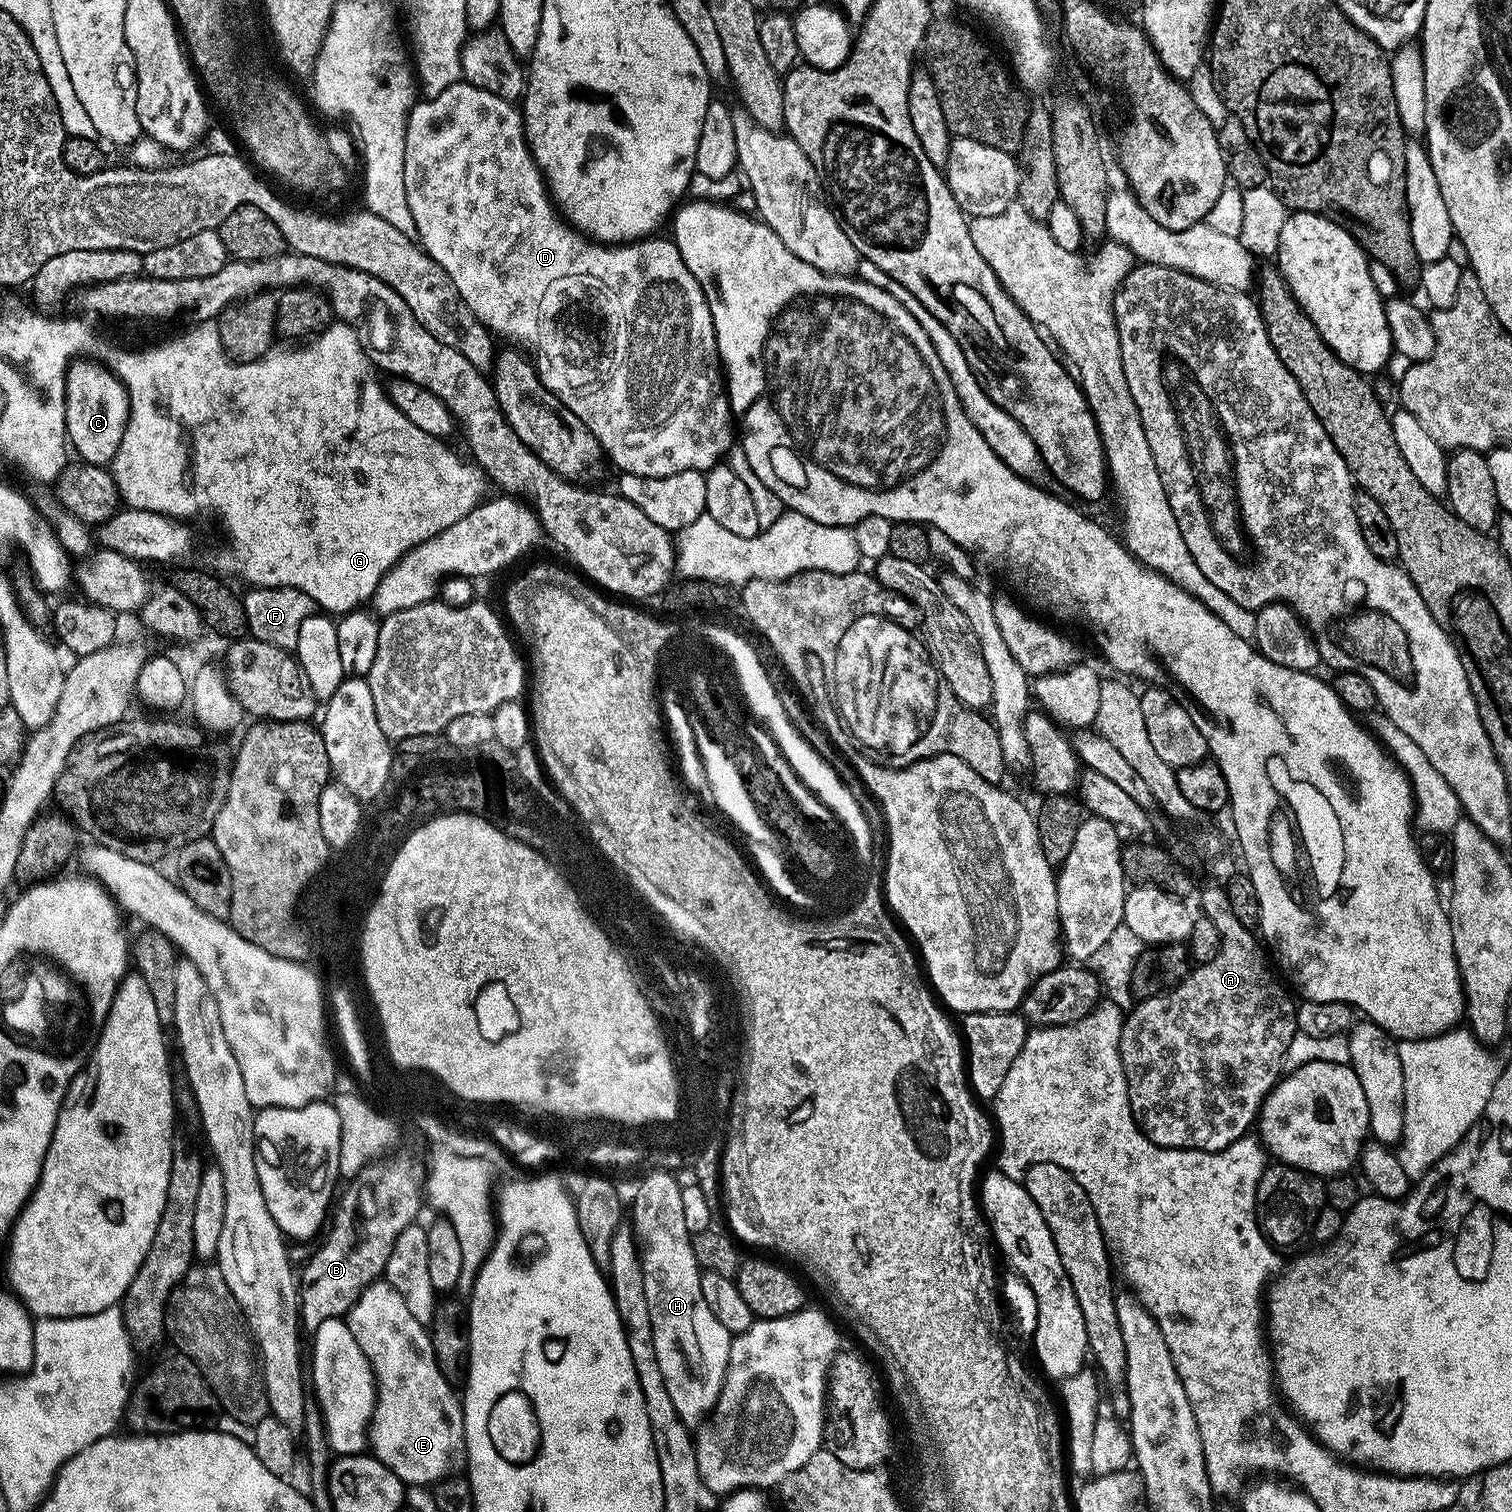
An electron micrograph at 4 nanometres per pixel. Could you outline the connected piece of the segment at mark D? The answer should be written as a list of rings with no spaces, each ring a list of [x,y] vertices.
[[[461,82],[450,86],[444,94],[439,95],[433,100],[425,99],[423,102],[417,103],[412,113],[408,116],[408,129],[406,130],[406,170],[404,171],[406,178],[406,198],[410,202],[410,214],[414,215],[416,228],[416,236],[425,252],[435,264],[442,266],[442,270],[446,270],[448,277],[454,282],[454,286],[458,290],[458,294],[464,300],[464,304],[468,307],[477,319],[484,323],[485,328],[489,332],[500,336],[504,340],[509,340],[509,345],[515,346],[517,349],[523,350],[536,365],[536,374],[546,386],[546,390],[550,390],[558,397],[566,407],[571,410],[579,420],[590,430],[590,434],[594,434],[594,438],[600,443],[603,455],[608,456],[621,469],[619,470],[625,476],[637,476],[638,478],[666,478],[674,474],[682,474],[683,472],[702,472],[709,473],[713,468],[721,463],[720,460],[732,448],[732,420],[734,421],[734,413],[732,410],[732,402],[726,391],[726,373],[722,367],[720,359],[720,351],[718,350],[718,338],[714,330],[714,318],[710,314],[710,306],[706,294],[702,290],[702,286],[694,278],[694,274],[690,274],[690,270],[686,266],[686,262],[680,253],[680,247],[671,239],[658,240],[659,238],[649,238],[637,240],[635,243],[623,243],[619,246],[609,246],[605,243],[597,243],[595,240],[584,235],[583,232],[577,232],[563,215],[558,211],[557,205],[554,203],[550,189],[545,181],[543,171],[537,166],[535,158],[532,156],[532,149],[528,147],[528,141],[524,135],[524,113],[511,100],[503,100],[494,94],[490,94],[486,90],[474,87],[473,84]]]

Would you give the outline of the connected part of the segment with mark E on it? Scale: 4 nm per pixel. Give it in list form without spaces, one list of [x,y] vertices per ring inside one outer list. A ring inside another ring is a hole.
[[[377,1282],[369,1286],[360,1300],[346,1317],[348,1329],[354,1334],[362,1354],[371,1362],[376,1376],[376,1409],[371,1427],[367,1431],[371,1451],[377,1460],[383,1462],[405,1486],[428,1488],[453,1475],[456,1459],[466,1452],[464,1439],[464,1406],[451,1381],[443,1376],[435,1358],[434,1346],[429,1329],[406,1306],[406,1298],[398,1294],[393,1284]]]

